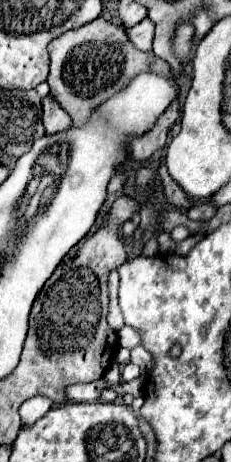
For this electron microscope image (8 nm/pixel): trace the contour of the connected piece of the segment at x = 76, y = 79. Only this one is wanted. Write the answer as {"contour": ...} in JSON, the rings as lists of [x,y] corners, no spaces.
{"contour":[[[95,18],[93,22],[69,30],[57,40],[49,44],[51,56],[51,72],[49,72],[49,86],[53,98],[61,104],[61,108],[73,118],[73,126],[83,126],[89,114],[103,104],[107,98],[123,90],[131,78],[139,72],[157,72],[161,76],[169,76],[169,64],[159,60],[153,52],[135,50],[129,42],[127,32],[123,26],[107,22],[105,18]]]}

